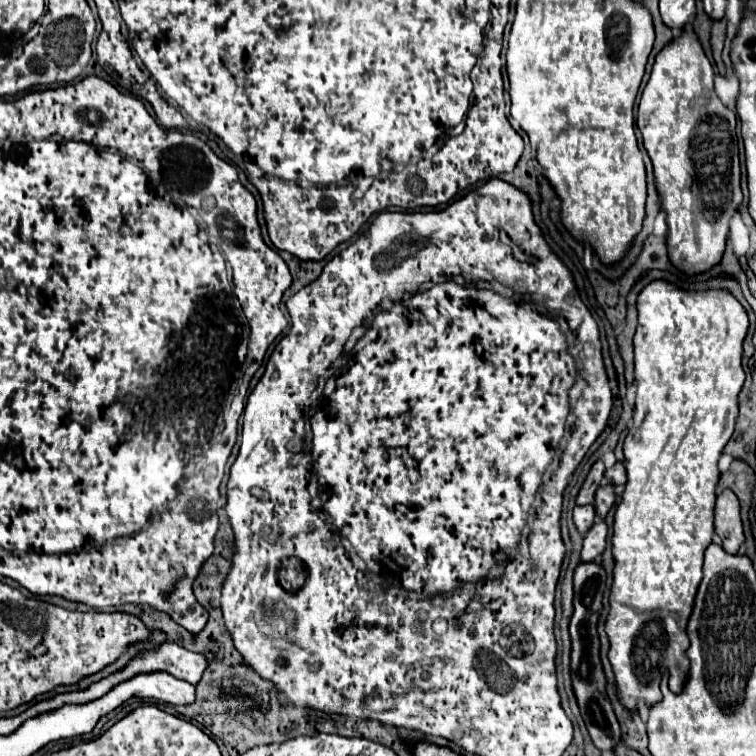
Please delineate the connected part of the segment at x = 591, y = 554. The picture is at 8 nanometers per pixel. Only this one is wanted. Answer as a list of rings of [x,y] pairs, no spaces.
[[[595,520],[591,530],[585,534],[581,562],[593,562],[605,550],[605,538],[607,538],[607,524],[603,520]]]

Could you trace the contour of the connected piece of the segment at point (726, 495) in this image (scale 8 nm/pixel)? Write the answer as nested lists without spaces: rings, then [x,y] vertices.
[[[723,490],[715,504],[715,532],[721,540],[721,548],[727,554],[737,554],[743,544],[743,526],[739,516],[739,500],[731,490]]]

